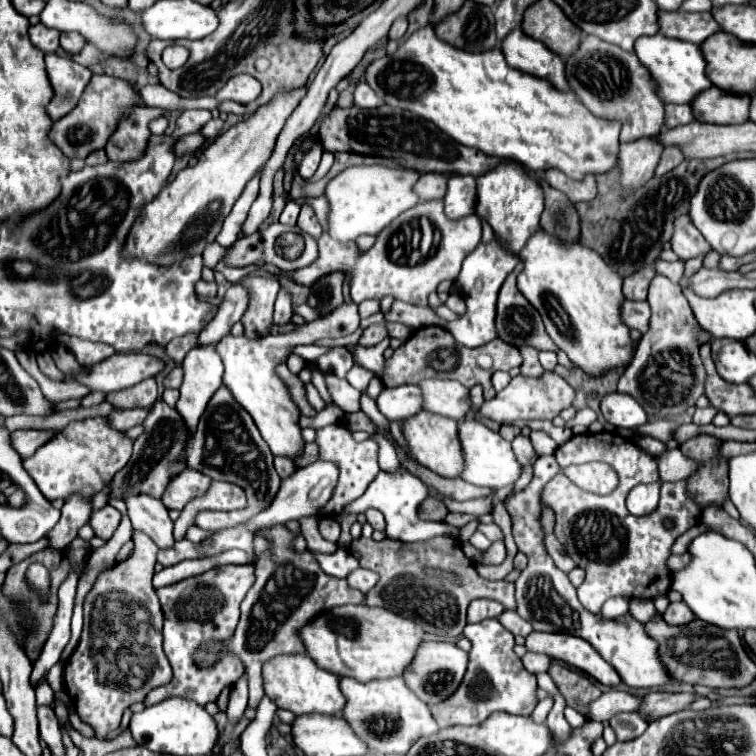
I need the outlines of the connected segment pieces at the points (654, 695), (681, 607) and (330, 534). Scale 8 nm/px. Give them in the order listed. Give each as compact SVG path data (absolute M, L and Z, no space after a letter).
M650 692L646 698L644 698L644 704L642 704L642 714L648 714L652 718L662 718L662 716L668 716L668 714L674 714L678 710L686 710L698 696L694 692L676 692L676 694L670 694L670 692Z
M670 602L670 606L666 608L662 616L668 624L688 624L694 618L694 614L684 602Z
M320 518L318 520L318 530L320 530L320 534L326 540L338 542L338 536L340 536L340 524L338 524L338 520L334 520L334 518Z

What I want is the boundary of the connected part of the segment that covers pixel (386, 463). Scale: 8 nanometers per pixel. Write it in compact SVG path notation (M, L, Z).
M374 436L372 440L378 444L378 464L380 464L380 468L386 470L386 472L396 472L400 462L398 462L398 456L396 456L392 444L386 438L378 438L378 436Z

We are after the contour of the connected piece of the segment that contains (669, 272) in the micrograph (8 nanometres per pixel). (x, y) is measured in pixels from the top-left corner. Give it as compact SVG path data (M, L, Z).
M658 260L654 264L656 272L662 272L662 276L666 276L668 280L674 280L674 284L680 282L682 274L684 274L684 262L678 260L678 262L664 262L664 260Z

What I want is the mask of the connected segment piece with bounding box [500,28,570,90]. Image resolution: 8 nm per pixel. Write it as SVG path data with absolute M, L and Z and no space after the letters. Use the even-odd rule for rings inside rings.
M520 28L508 32L508 36L500 44L506 62L522 72L544 78L552 82L560 90L568 90L568 82L564 76L564 60L550 52L542 42L526 36Z

